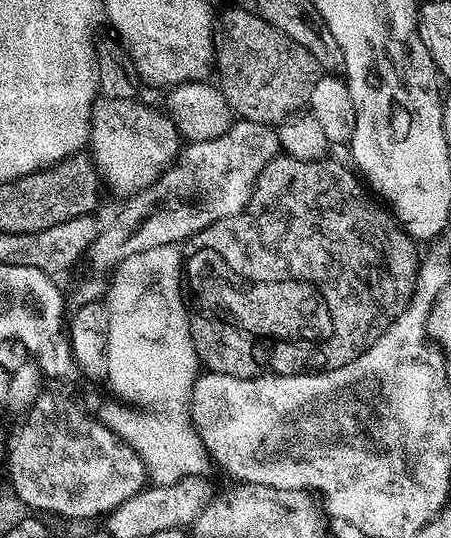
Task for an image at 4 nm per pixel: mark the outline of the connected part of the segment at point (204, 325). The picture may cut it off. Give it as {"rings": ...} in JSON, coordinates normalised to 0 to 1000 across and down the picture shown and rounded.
{"rings":[[[616,286],[601,301],[592,301],[592,309],[583,309],[574,331],[561,342],[561,359],[554,364],[554,374],[548,375],[545,387],[534,396],[521,398],[517,403],[494,405],[468,420],[441,428],[421,446],[408,448],[406,472],[428,472],[446,457],[477,461],[503,480],[503,487],[525,506],[561,517],[561,665],[557,665],[548,636],[530,621],[521,621],[512,610],[499,610],[494,602],[481,602],[477,595],[463,595],[463,591],[437,591],[432,599],[419,599],[424,628],[437,652],[437,667],[461,690],[503,695],[506,699],[528,699],[530,703],[574,699],[585,691],[608,699],[732,691],[752,680],[769,680],[769,673],[778,673],[798,654],[820,647],[863,610],[863,600],[887,580],[898,578],[907,571],[907,556],[914,554],[916,535],[925,528],[925,500],[929,496],[927,455],[916,441],[898,429],[869,392],[803,340],[794,322],[780,310],[774,312],[763,312],[752,299],[734,297],[734,294],[703,299],[663,299],[650,290]]]}

